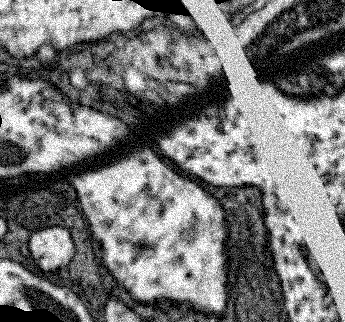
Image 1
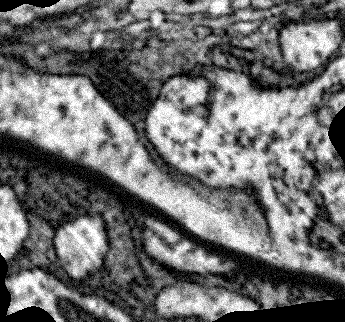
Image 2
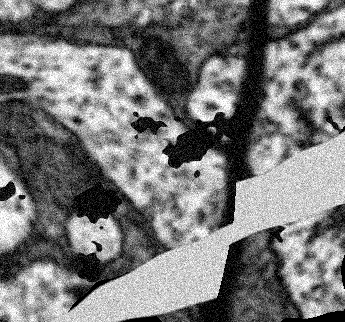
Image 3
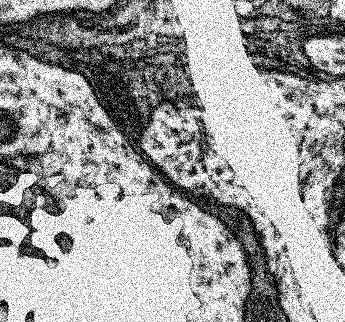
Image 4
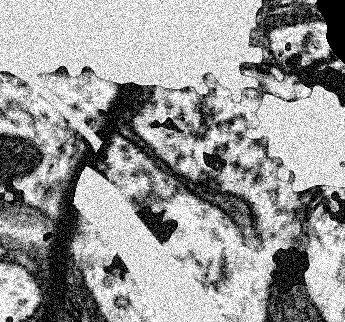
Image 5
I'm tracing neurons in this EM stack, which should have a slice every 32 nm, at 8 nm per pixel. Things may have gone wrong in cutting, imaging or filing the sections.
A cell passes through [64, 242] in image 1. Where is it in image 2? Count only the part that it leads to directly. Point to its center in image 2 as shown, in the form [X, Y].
[80, 249]

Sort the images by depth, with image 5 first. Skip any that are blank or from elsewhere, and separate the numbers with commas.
5, 4, 3, 2, 1

